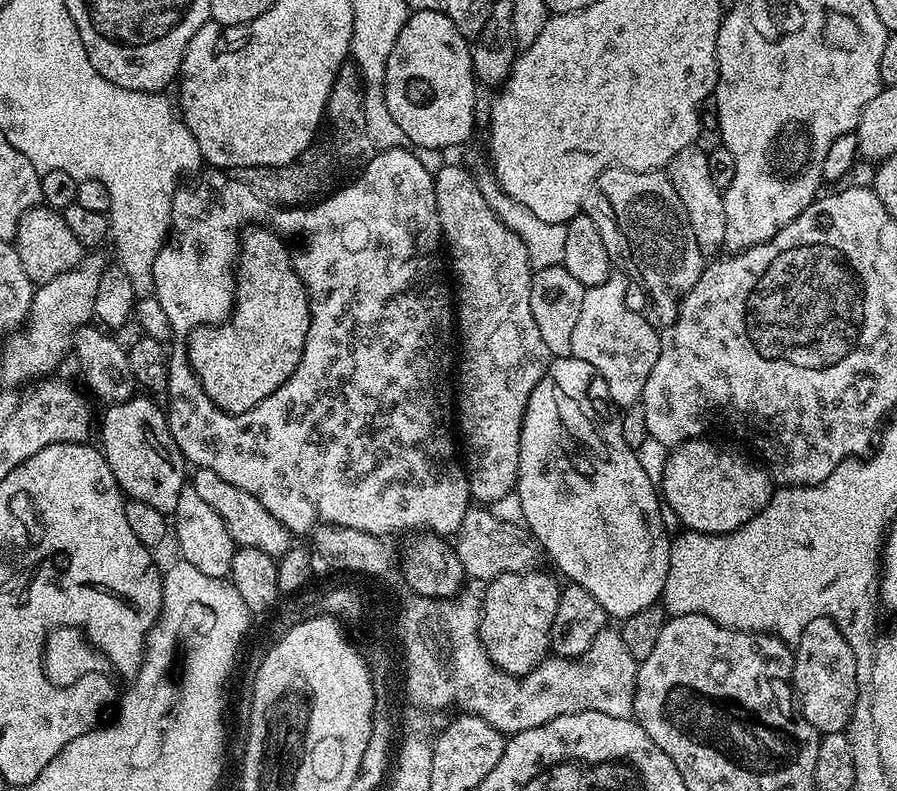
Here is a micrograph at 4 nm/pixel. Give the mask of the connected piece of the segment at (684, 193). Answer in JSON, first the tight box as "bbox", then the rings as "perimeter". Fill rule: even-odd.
{"bbox":[666,146,726,254],"perimeter":[[[693,146],[682,149],[666,169],[671,191],[680,199],[679,207],[682,209],[687,231],[695,247],[704,254],[714,251],[715,248],[723,249],[726,238],[726,210],[722,188],[721,185],[716,185],[716,180],[712,177],[712,164],[708,160],[711,160],[709,153]],[[682,207],[684,207],[684,212]]]}

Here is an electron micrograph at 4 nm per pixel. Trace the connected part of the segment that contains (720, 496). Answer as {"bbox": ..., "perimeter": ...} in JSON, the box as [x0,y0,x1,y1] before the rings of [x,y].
{"bbox":[658,440,774,536],"perimeter":[[[686,440],[671,449],[664,473],[658,476],[658,488],[667,511],[673,512],[685,529],[720,536],[753,520],[767,506],[774,488],[769,473],[759,463],[751,464],[746,457],[710,441]]]}

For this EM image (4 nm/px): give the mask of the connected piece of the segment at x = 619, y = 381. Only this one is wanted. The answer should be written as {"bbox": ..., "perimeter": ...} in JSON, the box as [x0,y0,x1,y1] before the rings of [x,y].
{"bbox":[570,274,660,410],"perimeter":[[[620,274],[609,276],[602,286],[585,288],[582,310],[570,338],[572,355],[594,366],[596,373],[606,382],[608,400],[620,410],[639,404],[646,378],[650,378],[650,370],[654,370],[654,362],[658,362],[660,349],[657,329],[628,305],[624,297],[627,288],[630,288],[629,281]]]}

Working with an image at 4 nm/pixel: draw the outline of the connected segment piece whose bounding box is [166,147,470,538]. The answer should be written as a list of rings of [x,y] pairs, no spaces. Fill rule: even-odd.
[[[403,147],[377,151],[363,165],[364,173],[353,184],[348,184],[341,192],[326,197],[321,204],[313,203],[311,206],[295,208],[273,207],[269,211],[272,213],[269,214],[267,223],[275,231],[285,238],[297,236],[300,239],[300,253],[298,251],[295,253],[294,263],[296,272],[308,292],[308,305],[312,315],[312,329],[308,331],[304,353],[296,368],[295,376],[300,379],[300,384],[288,384],[284,392],[274,390],[274,394],[266,398],[268,404],[264,403],[264,408],[268,408],[268,412],[272,414],[262,414],[262,416],[270,418],[262,418],[260,424],[260,414],[250,414],[246,411],[230,415],[212,401],[194,374],[187,374],[188,376],[172,374],[168,378],[166,391],[168,433],[171,440],[174,440],[173,445],[177,451],[186,456],[185,461],[192,462],[193,467],[212,470],[222,478],[226,478],[226,482],[258,498],[258,502],[262,502],[262,506],[266,506],[266,510],[270,510],[270,514],[274,514],[274,518],[278,518],[278,522],[286,525],[293,534],[311,533],[318,522],[323,522],[325,525],[335,524],[338,527],[369,532],[381,538],[392,538],[395,532],[404,532],[403,534],[432,532],[436,536],[448,538],[460,531],[470,507],[468,473],[462,463],[458,440],[454,435],[454,292],[453,289],[452,292],[448,289],[448,280],[444,277],[443,266],[440,265],[442,233],[434,194],[436,182],[433,173],[428,172],[426,166],[422,166],[419,155],[415,151],[408,151],[412,150]],[[276,415],[284,416],[284,420],[292,420],[292,428],[286,431],[282,418],[276,418]]]

